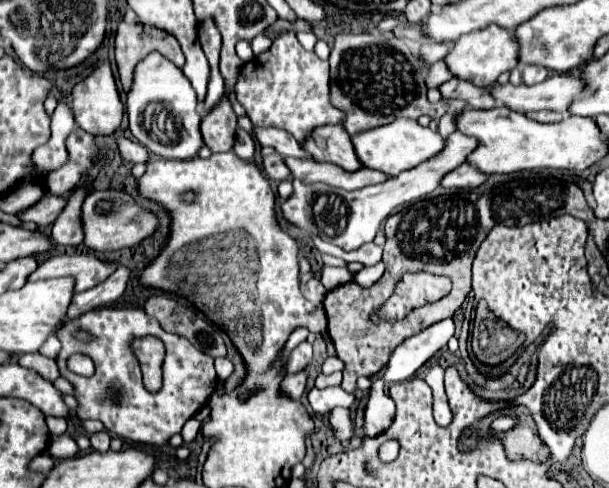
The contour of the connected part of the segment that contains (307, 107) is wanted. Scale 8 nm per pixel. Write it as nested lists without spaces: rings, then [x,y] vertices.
[[[283,32],[273,40],[273,46],[249,60],[241,66],[237,84],[235,84],[237,100],[243,104],[247,116],[251,118],[253,126],[275,126],[283,128],[289,134],[293,134],[299,142],[307,136],[309,130],[321,124],[337,124],[341,120],[341,112],[329,104],[329,62],[317,58],[315,52],[307,52],[299,40],[295,38],[295,32]]]

